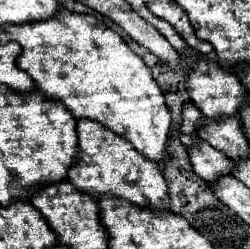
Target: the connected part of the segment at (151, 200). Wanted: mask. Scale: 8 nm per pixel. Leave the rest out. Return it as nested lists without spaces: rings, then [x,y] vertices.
[[[80,119],[78,121],[78,163],[68,171],[68,181],[82,193],[98,199],[104,195],[112,195],[124,201],[134,203],[142,209],[166,209],[168,191],[162,171],[156,163],[144,159],[128,141],[110,133],[104,125]]]

